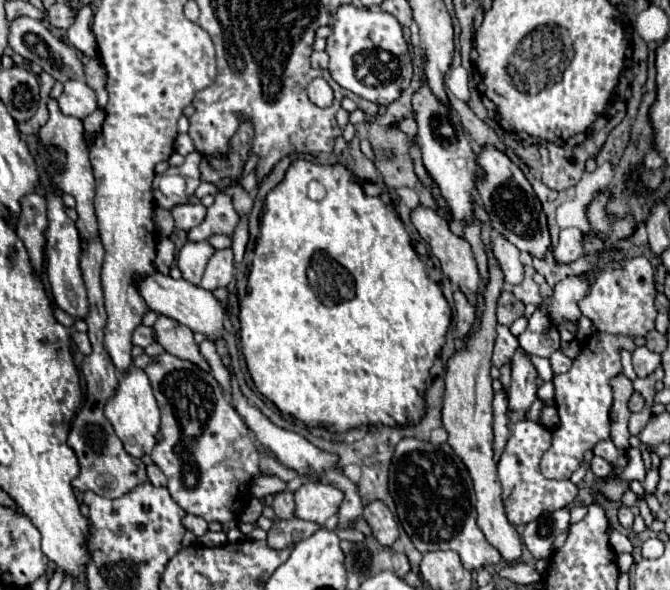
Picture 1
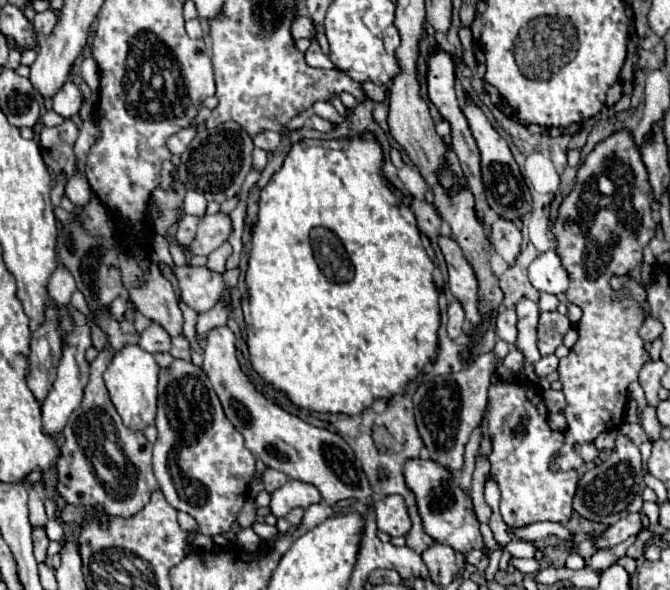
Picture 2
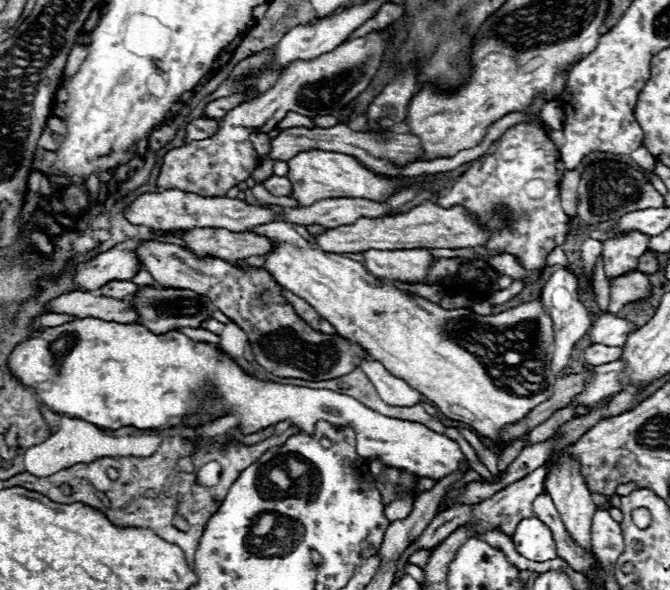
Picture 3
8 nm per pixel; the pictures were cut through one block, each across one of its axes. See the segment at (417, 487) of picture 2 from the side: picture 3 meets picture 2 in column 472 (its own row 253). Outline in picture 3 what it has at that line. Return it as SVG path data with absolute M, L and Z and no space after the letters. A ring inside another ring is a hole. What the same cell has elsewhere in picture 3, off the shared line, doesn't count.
M538 120L520 122L508 128L486 154L434 202L440 208L460 204L470 214L476 214L476 218L494 232L486 242L488 248L506 250L520 258L528 272L538 272L546 266L548 254L556 246L562 246L570 232L572 220L560 206L560 180L564 170L560 152L542 124Z

